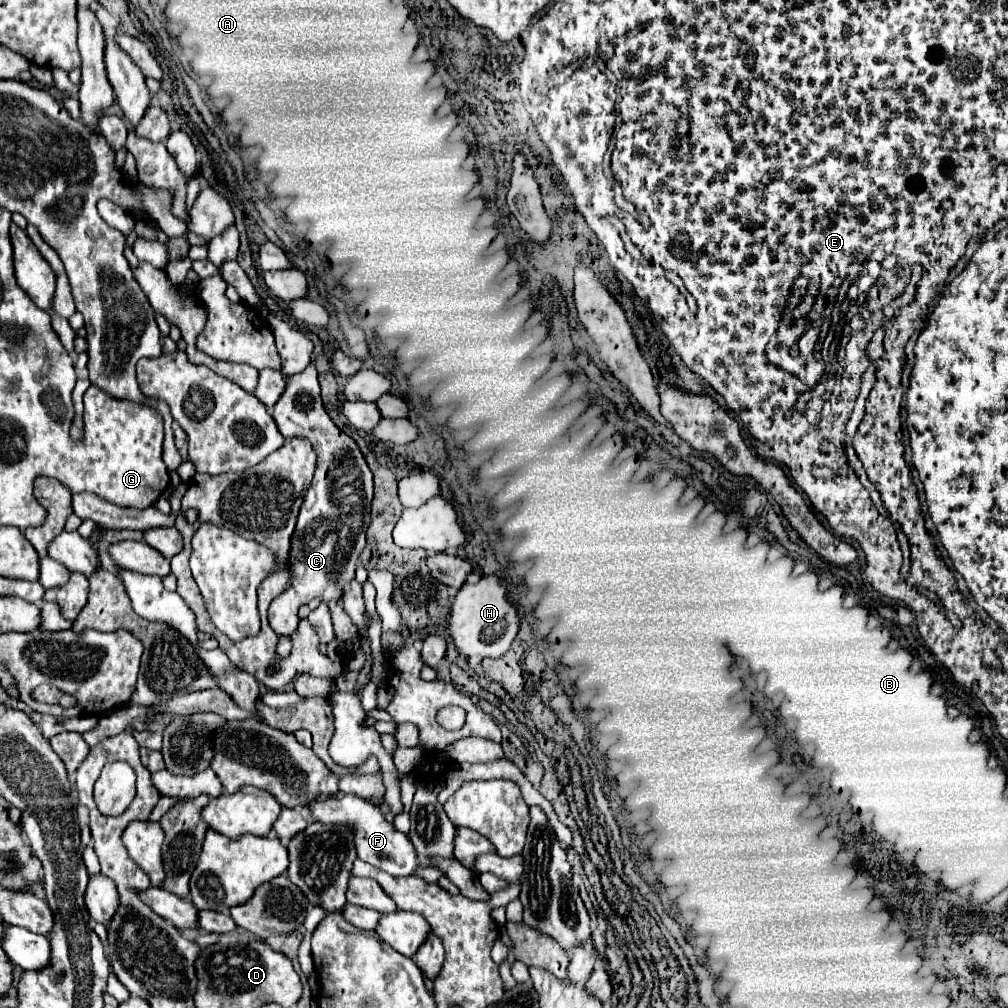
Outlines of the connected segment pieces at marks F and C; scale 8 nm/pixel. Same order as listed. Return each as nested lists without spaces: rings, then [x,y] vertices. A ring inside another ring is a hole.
[[[341,795],[339,797],[331,797],[325,801],[313,801],[311,805],[311,813],[317,821],[321,823],[345,823],[351,825],[355,829],[355,847],[357,847],[357,855],[361,861],[367,861],[371,865],[375,865],[377,869],[389,873],[389,875],[397,875],[397,877],[407,877],[413,875],[415,869],[419,867],[419,859],[415,853],[413,843],[409,841],[407,835],[399,833],[381,813],[379,807],[371,805],[369,801],[357,797],[357,795]]]
[[[309,363],[303,373],[285,377],[285,391],[273,407],[273,419],[285,437],[307,437],[313,443],[317,453],[317,469],[305,493],[297,527],[291,537],[289,565],[293,569],[293,583],[269,605],[269,625],[277,635],[281,633],[281,637],[291,637],[300,622],[297,609],[309,603],[313,597],[319,597],[331,607],[337,639],[351,639],[357,635],[357,627],[341,609],[339,599],[345,585],[349,585],[355,577],[355,565],[365,547],[365,531],[369,525],[373,499],[371,469],[367,467],[357,443],[327,415],[319,395],[319,381],[313,363]],[[347,455],[351,457],[351,465],[343,465]]]

